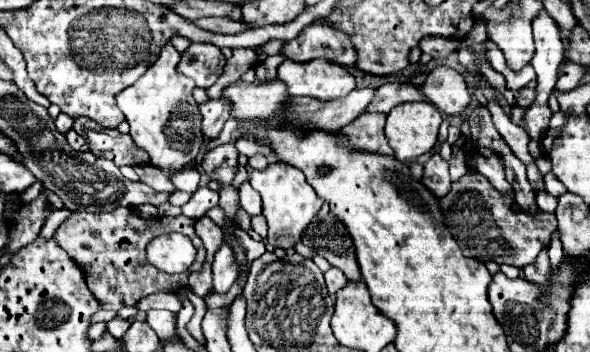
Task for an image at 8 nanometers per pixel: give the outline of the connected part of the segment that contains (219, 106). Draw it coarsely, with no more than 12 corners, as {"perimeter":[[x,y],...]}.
{"perimeter":[[222,100],[200,106],[202,134],[216,140],[230,106]]}

